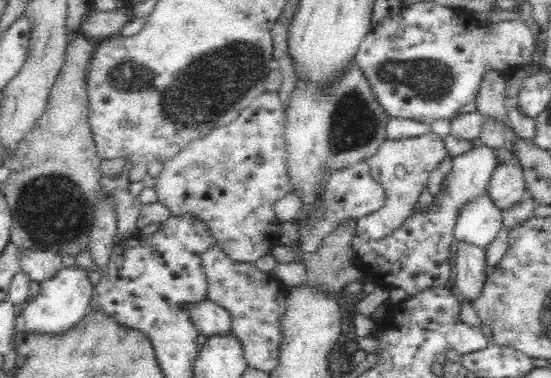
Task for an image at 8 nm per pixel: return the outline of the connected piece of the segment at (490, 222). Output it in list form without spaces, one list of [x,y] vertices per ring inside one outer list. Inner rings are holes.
[[[484,193],[460,209],[453,236],[459,243],[469,243],[486,251],[502,226],[501,209]]]

